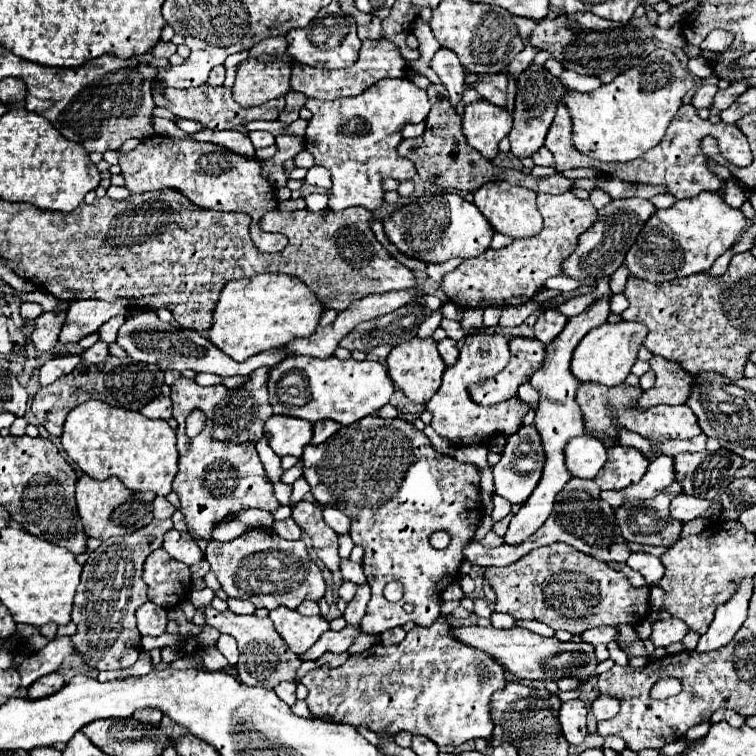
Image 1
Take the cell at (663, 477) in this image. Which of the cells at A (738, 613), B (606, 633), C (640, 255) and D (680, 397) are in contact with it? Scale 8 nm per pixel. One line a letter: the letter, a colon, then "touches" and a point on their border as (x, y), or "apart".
A: apart
B: apart
C: apart
D: apart

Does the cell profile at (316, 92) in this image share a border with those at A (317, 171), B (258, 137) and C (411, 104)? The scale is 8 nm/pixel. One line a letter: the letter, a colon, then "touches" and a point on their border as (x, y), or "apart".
A: apart
B: apart
C: touches (357, 94)

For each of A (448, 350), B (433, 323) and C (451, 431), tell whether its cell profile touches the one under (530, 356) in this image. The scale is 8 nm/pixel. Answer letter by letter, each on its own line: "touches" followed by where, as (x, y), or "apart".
A: apart
B: apart
C: touches (490, 377)

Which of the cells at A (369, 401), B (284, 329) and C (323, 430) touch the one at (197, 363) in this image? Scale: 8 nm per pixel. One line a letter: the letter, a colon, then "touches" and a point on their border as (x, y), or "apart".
A: touches (280, 361)
B: touches (233, 358)
C: apart

